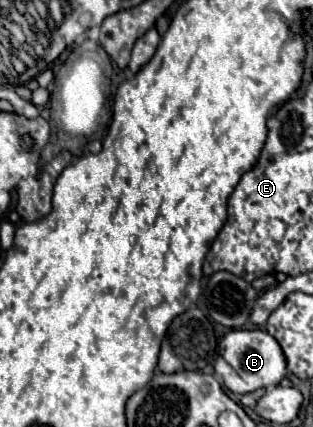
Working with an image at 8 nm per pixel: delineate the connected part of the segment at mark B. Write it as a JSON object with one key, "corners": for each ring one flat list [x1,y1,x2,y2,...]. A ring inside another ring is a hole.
{"corners":[[231,330,221,340,219,364,215,364,215,374,223,384,235,394,247,394,257,388,279,386,287,376,287,358,279,342,265,330]]}

